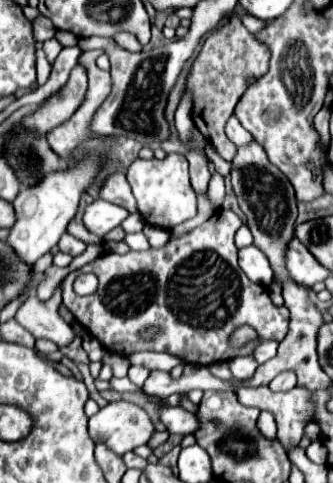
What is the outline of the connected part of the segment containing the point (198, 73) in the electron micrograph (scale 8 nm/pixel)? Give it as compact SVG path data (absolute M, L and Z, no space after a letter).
M232 17L220 29L214 29L206 37L186 77L186 93L190 91L192 95L192 121L198 127L198 131L208 139L208 143L218 151L218 155L226 161L232 161L232 157L236 155L236 145L228 141L224 125L230 119L236 101L248 89L248 79L258 79L268 71L268 59L268 47L260 45L252 37L252 33L240 23L238 17Z

